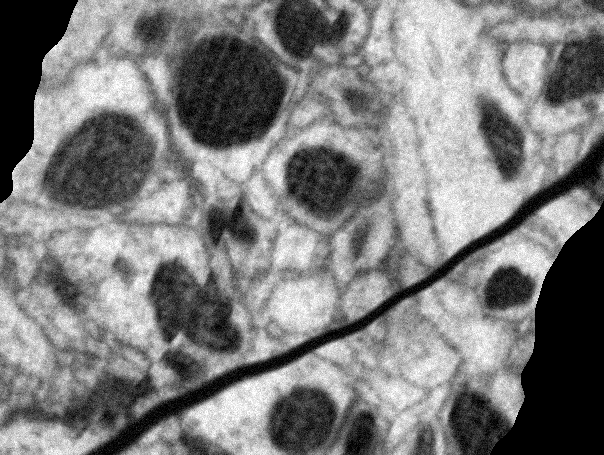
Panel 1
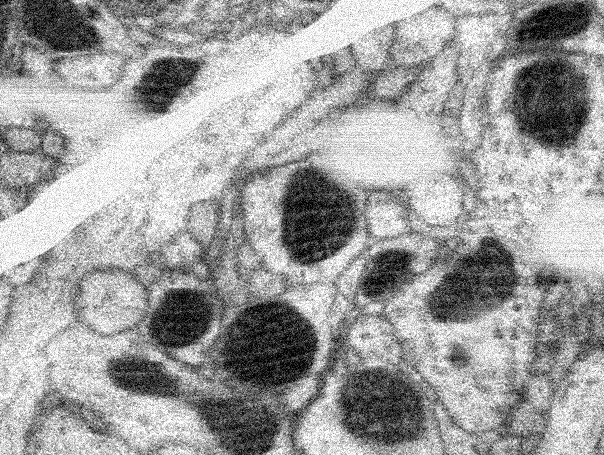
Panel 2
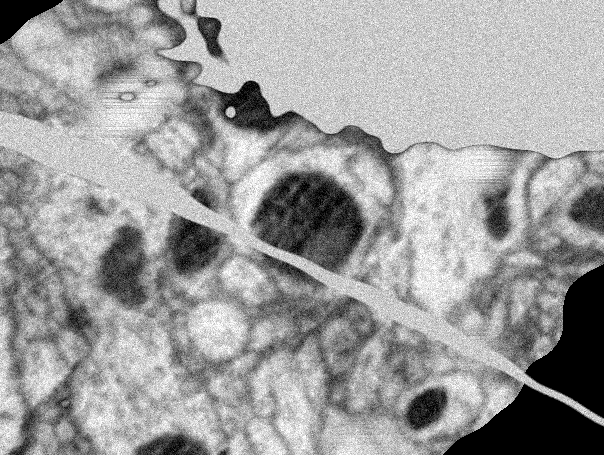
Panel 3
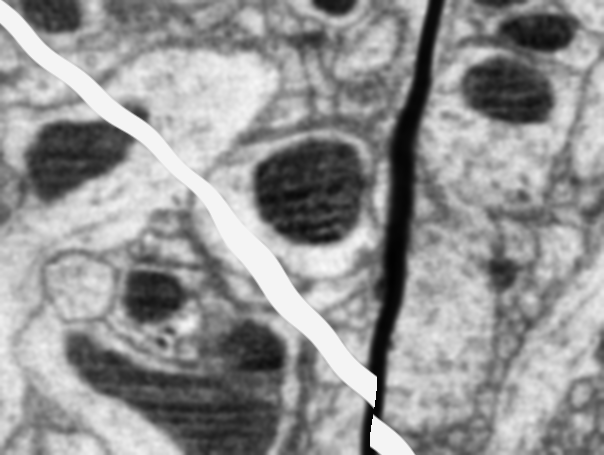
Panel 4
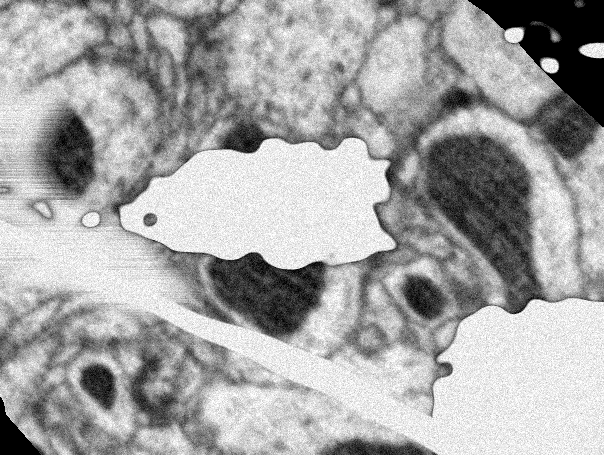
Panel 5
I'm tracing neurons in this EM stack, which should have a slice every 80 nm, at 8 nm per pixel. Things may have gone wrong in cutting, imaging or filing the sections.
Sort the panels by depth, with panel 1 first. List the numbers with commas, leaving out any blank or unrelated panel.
1, 2, 3, 4, 5

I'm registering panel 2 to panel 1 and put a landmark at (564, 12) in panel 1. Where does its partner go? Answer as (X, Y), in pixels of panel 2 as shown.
(22, 65)

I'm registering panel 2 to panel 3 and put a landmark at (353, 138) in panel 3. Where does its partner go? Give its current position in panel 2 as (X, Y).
(241, 254)

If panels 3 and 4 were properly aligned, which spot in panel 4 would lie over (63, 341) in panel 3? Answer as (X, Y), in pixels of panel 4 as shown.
(530, 254)

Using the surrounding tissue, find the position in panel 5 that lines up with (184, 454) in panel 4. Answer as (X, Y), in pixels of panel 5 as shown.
(534, 192)

